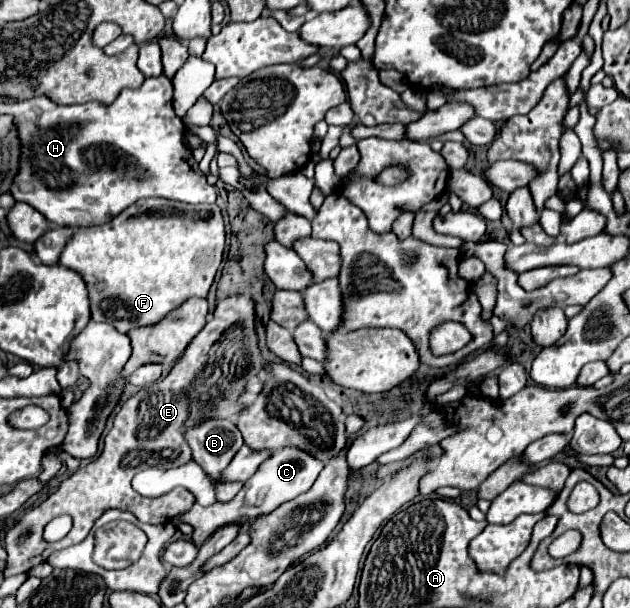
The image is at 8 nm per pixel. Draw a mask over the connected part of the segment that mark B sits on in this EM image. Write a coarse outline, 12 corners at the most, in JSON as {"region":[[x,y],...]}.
{"region":[[230,419],[200,421],[184,437],[218,477],[242,447]]}

